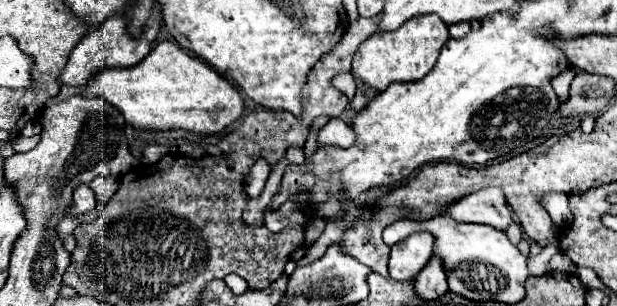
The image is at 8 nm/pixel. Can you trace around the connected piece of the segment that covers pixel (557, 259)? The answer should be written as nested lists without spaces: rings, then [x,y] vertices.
[[[555,254],[551,258],[551,270],[559,270],[559,272],[569,272],[569,274],[575,274],[577,266],[575,262],[569,262],[569,258],[565,254]]]

